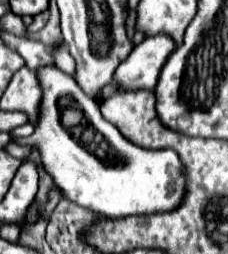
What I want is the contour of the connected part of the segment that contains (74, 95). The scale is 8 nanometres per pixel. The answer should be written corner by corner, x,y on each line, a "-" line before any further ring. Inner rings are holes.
58,67
40,69
36,75
44,89
40,121
32,137
18,142
19,145
38,147
42,165
64,197
110,219
168,213
180,207
186,187
186,171
176,151
142,149
128,141
102,117
98,103

